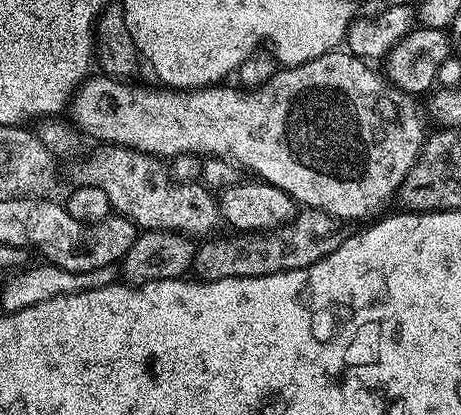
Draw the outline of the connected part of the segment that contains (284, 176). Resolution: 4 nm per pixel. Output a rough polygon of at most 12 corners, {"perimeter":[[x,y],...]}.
{"perimeter":[[347,51],[251,91],[91,76],[71,120],[217,157],[344,221],[383,214],[417,98]]}

